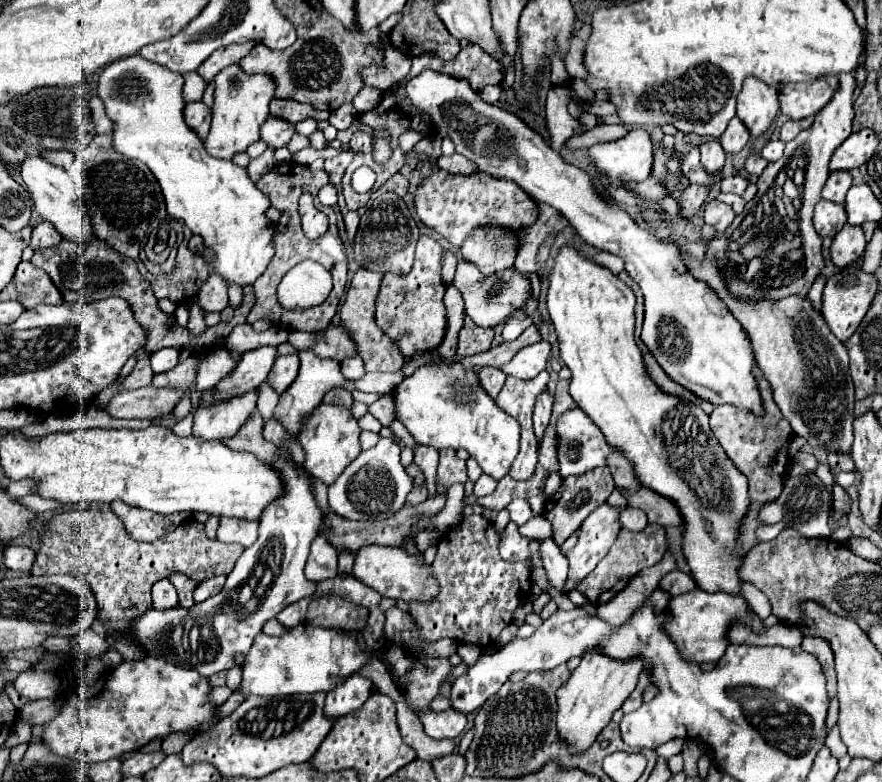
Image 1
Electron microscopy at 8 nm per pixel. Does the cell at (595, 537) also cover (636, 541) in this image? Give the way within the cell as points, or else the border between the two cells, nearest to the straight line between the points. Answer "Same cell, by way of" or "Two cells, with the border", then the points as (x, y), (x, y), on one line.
Two cells, with the border (575, 588), (607, 555), (611, 546), (615, 543), (616, 537), (620, 537), (622, 528)

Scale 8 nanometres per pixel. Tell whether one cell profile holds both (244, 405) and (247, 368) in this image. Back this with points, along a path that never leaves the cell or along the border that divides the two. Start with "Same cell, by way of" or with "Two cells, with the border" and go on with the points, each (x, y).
Two cells, with the border (196, 411), (218, 406), (220, 403), (228, 402), (233, 398), (258, 388)

